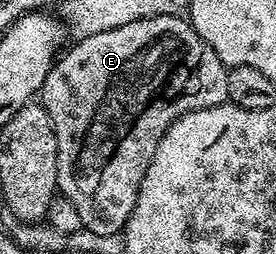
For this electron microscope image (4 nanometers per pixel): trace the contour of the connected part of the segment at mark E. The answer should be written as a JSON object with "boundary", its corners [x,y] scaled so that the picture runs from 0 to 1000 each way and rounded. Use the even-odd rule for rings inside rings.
{"boundary":[[[554,63],[551,71],[482,79],[482,94],[438,94],[438,110],[409,110],[395,126],[351,126],[351,142],[286,150],[275,169],[275,181],[243,217],[228,213],[199,244],[174,295],[163,299],[149,350],[149,413],[163,425],[163,441],[178,441],[178,472],[192,488],[192,520],[207,551],[210,760],[250,783],[264,819],[279,819],[304,906],[351,929],[395,929],[399,921],[431,921],[460,886],[467,850],[482,835],[482,803],[496,803],[496,756],[511,740],[525,661],[540,661],[540,646],[569,598],[569,567],[583,551],[583,535],[598,535],[605,508],[663,449],[703,433],[772,425],[822,398],[826,264],[808,256],[786,205],[772,205],[772,189],[757,189],[757,173],[743,173],[743,157],[728,157],[728,142],[714,142],[688,83],[663,63]]]}

